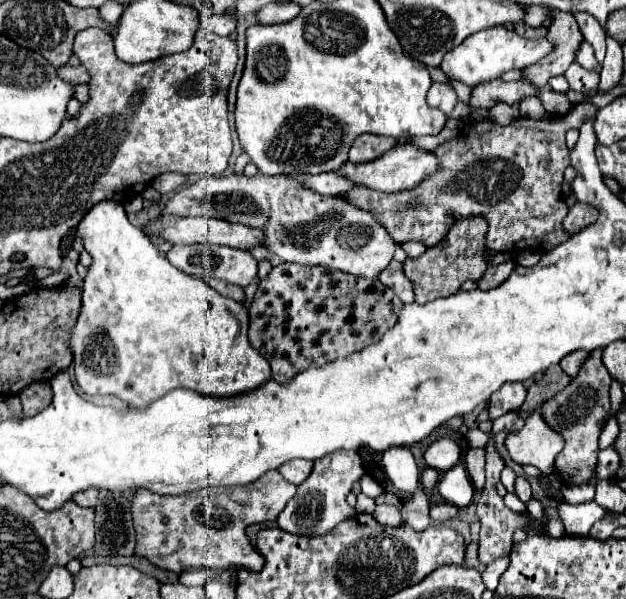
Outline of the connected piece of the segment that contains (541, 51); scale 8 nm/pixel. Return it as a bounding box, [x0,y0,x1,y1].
[440,26,552,88]

